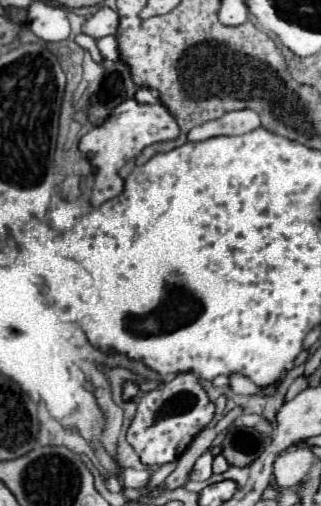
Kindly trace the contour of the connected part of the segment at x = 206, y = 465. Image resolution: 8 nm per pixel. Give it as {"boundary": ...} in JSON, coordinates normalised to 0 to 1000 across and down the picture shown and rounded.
{"boundary":[[[636,893],[604,917],[592,949],[648,949],[654,941],[660,941],[660,897]]]}

